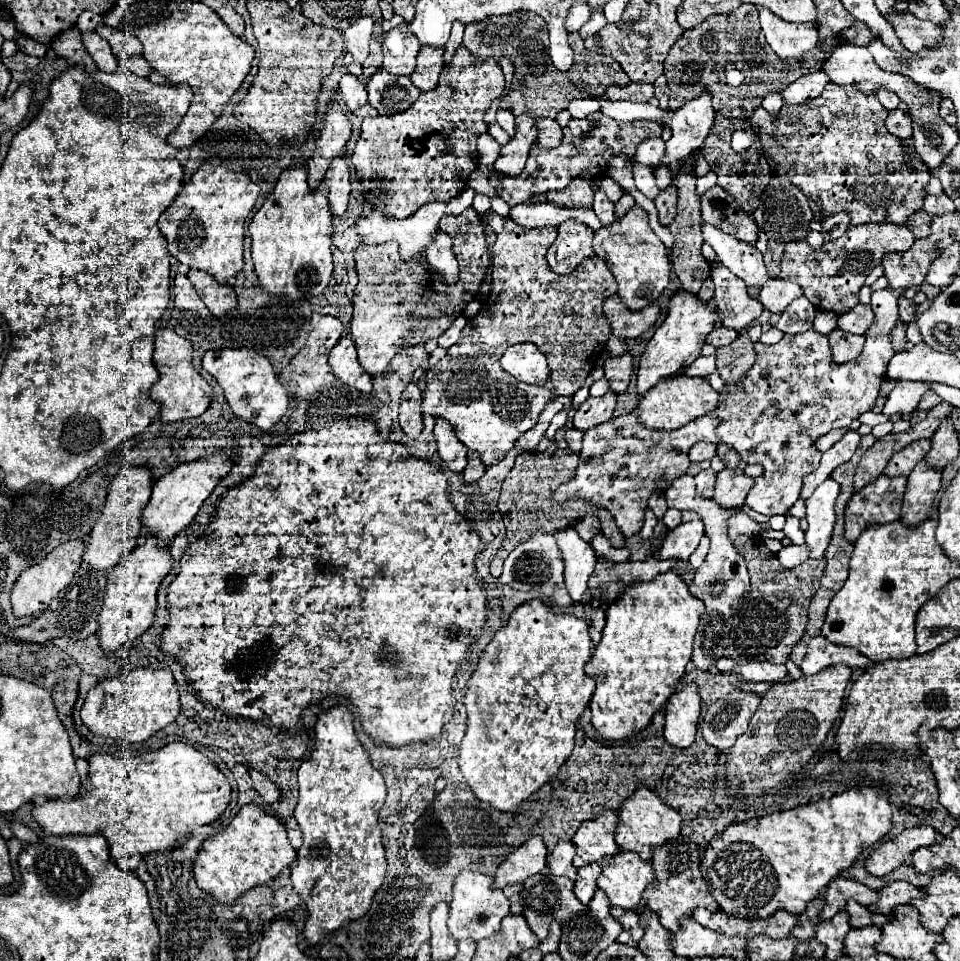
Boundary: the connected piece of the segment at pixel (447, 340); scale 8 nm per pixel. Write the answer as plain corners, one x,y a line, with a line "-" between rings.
460,316
460,318
452,324
452,328
448,328
448,332
444,332
444,334
438,338
438,346
450,348
452,344
456,344
456,340
458,340
458,336
460,336
460,330
462,330
464,326
466,326
466,318

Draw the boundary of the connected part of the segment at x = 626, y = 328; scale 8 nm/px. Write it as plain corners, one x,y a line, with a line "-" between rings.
614,294
604,304
604,314
612,326
612,334
620,340
638,338
642,332
654,326
660,316
660,304
650,304
642,310
630,310
622,304
622,300

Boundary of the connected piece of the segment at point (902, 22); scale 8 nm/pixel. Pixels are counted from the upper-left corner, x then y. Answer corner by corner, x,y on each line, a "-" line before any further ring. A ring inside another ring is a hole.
890,12
884,18
894,28
900,44
910,52
920,52
926,44
934,44
934,40
938,40
938,26
930,20
918,20
910,12

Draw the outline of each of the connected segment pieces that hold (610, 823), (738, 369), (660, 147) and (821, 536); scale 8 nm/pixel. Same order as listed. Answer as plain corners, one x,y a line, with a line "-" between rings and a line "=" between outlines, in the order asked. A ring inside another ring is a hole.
606,810
602,816
580,824
580,828
572,838
572,842
576,844
574,868
600,862
602,856
620,852
618,844
614,842
616,824
618,824
618,814
614,810
=
742,332
726,348
716,348
716,358
718,358
716,368
718,368
720,376
722,376
722,380
726,384
738,382
740,376
744,376
746,370
750,370
754,360
756,360
754,342
750,340
750,336
746,332
=
650,138
650,140
644,140
638,150
636,150
636,156
634,160
638,164
644,164
644,166
656,166
660,162
660,158
664,156
664,140
662,138
=
828,478
806,500
806,520
808,520
806,544
812,550
810,558
824,558
824,550
830,542
836,520
834,502
838,498
838,492
840,492
838,484
832,478

